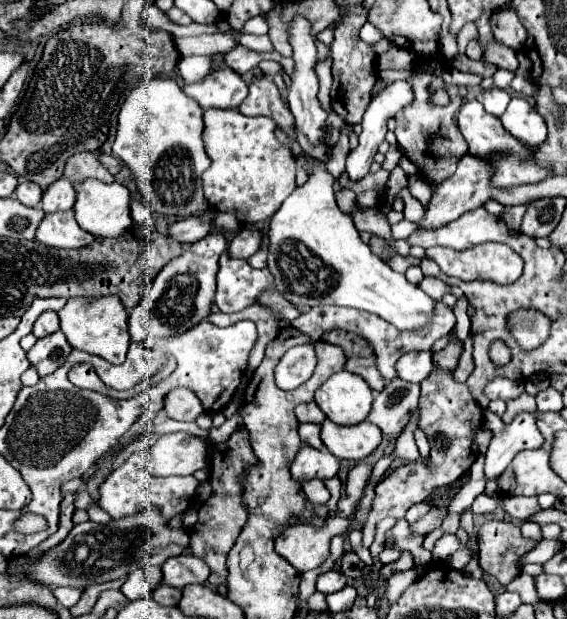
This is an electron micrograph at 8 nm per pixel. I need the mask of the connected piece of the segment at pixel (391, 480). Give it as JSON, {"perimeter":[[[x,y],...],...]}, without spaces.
{"perimeter":[[[437,365],[433,367],[431,375],[421,383],[419,413],[421,413],[419,427],[427,433],[429,443],[431,443],[431,457],[427,461],[415,461],[415,463],[401,465],[399,469],[391,471],[375,487],[373,507],[363,527],[363,541],[361,541],[363,547],[371,547],[377,521],[385,517],[403,519],[407,509],[415,503],[425,501],[435,487],[451,485],[451,481],[463,477],[463,473],[469,471],[471,463],[477,458],[478,451],[473,450],[478,450],[478,447],[473,441],[475,441],[477,431],[483,425],[483,409],[471,395],[469,387],[453,379],[453,371],[441,369]]]}

